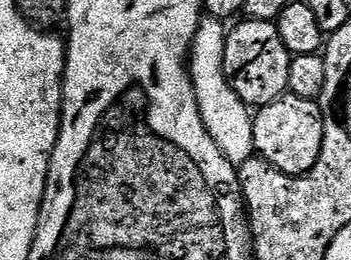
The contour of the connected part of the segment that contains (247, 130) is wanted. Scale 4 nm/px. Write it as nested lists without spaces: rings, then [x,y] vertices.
[[[213,18],[203,19],[198,26],[198,33],[194,35],[194,46],[190,49],[188,67],[204,126],[226,161],[237,166],[248,162],[255,155],[254,116],[248,105],[230,89],[226,81],[224,46],[227,31],[227,25],[223,21]]]

